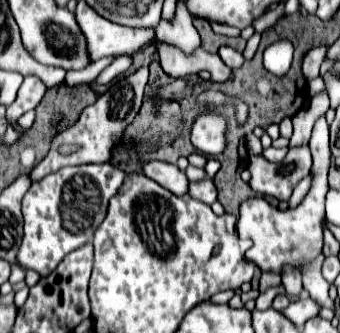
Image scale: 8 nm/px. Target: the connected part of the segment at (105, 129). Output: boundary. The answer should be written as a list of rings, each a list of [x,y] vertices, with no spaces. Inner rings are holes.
[[[140,67],[138,71],[134,71],[132,75],[124,77],[124,79],[118,79],[114,83],[110,83],[108,91],[98,95],[96,103],[88,105],[78,121],[70,127],[66,127],[64,131],[60,131],[58,135],[52,137],[52,149],[50,153],[34,167],[32,171],[32,181],[40,181],[42,177],[66,167],[66,165],[84,165],[84,163],[108,163],[110,157],[112,157],[112,147],[120,143],[126,127],[134,121],[134,117],[138,115],[138,109],[142,105],[142,97],[144,97],[144,87],[148,83],[148,67]],[[60,145],[78,145],[80,149],[76,153],[70,153],[70,155],[60,155],[58,153],[58,147]]]

